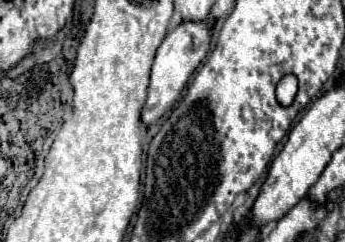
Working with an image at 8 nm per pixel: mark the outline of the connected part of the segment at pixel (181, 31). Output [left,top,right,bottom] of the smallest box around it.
[141,22,211,126]

